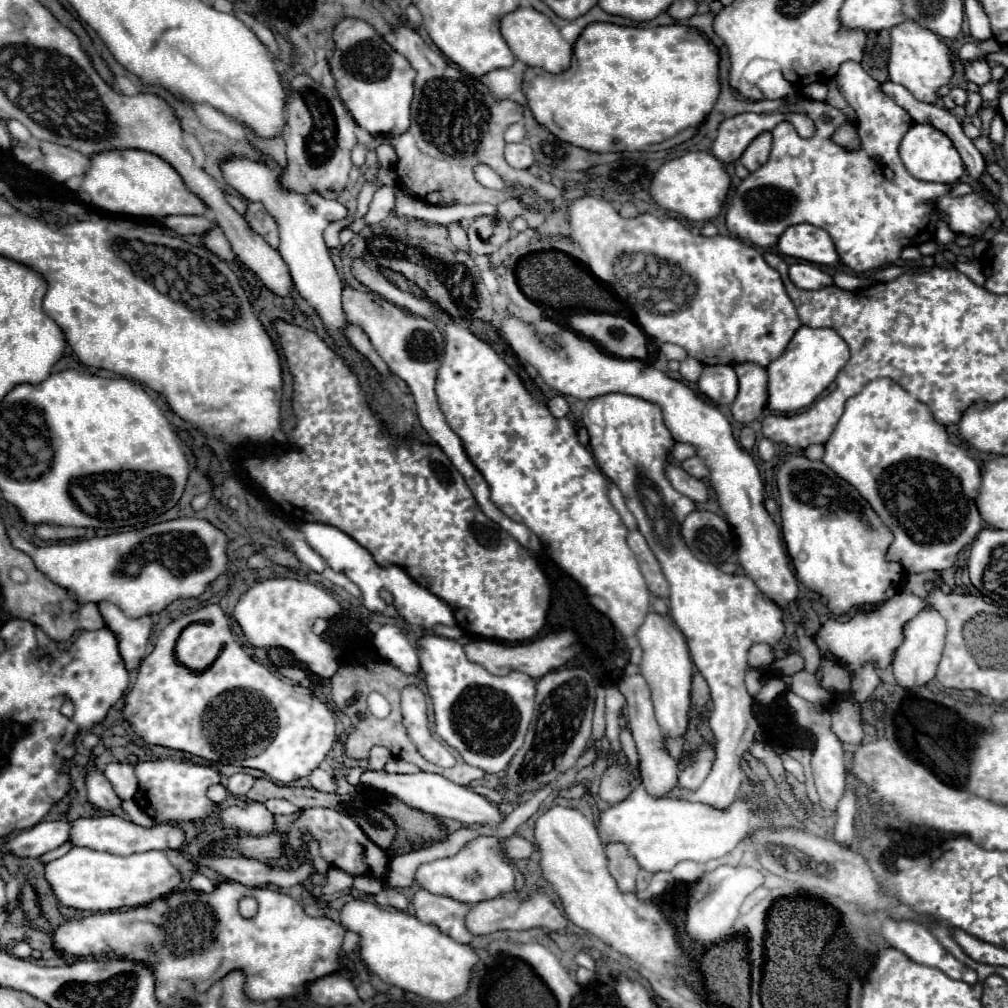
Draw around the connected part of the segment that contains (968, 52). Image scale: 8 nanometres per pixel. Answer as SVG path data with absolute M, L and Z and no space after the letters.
M992 39L982 41L982 43L964 43L962 45L962 61L986 57L988 53L996 53L996 51L1000 51L1000 45L994 43Z

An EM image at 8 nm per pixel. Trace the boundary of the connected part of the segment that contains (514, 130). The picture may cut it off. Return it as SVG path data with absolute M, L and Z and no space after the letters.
M514 123L506 131L506 143L522 143L526 139L526 129L522 123Z

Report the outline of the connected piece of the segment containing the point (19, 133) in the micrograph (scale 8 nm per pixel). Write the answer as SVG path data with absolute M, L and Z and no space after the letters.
M8 121L8 131L14 139L18 139L20 143L28 143L32 139L30 131L20 123L20 121Z

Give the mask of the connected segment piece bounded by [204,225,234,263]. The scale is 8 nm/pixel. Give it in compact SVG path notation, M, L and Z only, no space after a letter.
M214 225L212 231L204 233L204 245L206 245L212 253L216 253L220 259L224 259L224 261L228 261L228 263L234 261L234 253L232 253L232 249L230 249L230 243L228 243L226 235L222 233L222 229L220 229L218 225Z

